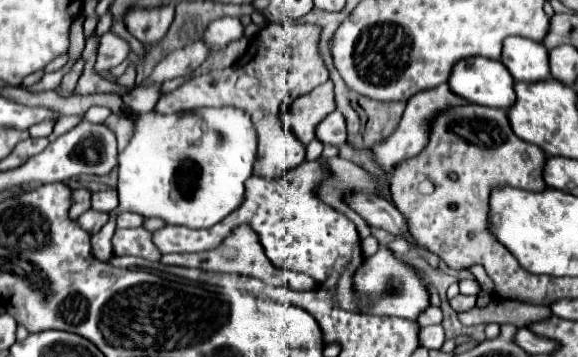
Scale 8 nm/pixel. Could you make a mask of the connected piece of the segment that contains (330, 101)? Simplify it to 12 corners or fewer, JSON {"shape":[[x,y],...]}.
{"shape":[[325,81],[291,109],[281,121],[303,145],[335,109],[333,83]]}

